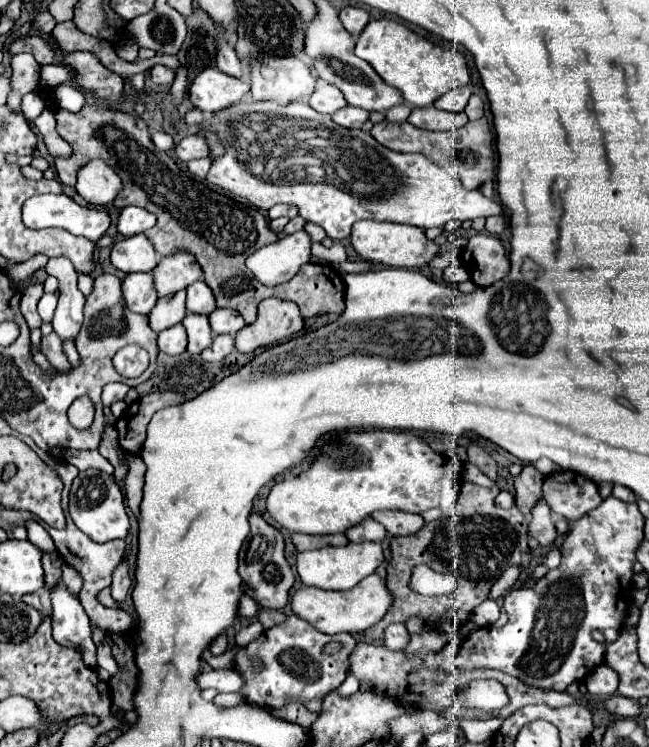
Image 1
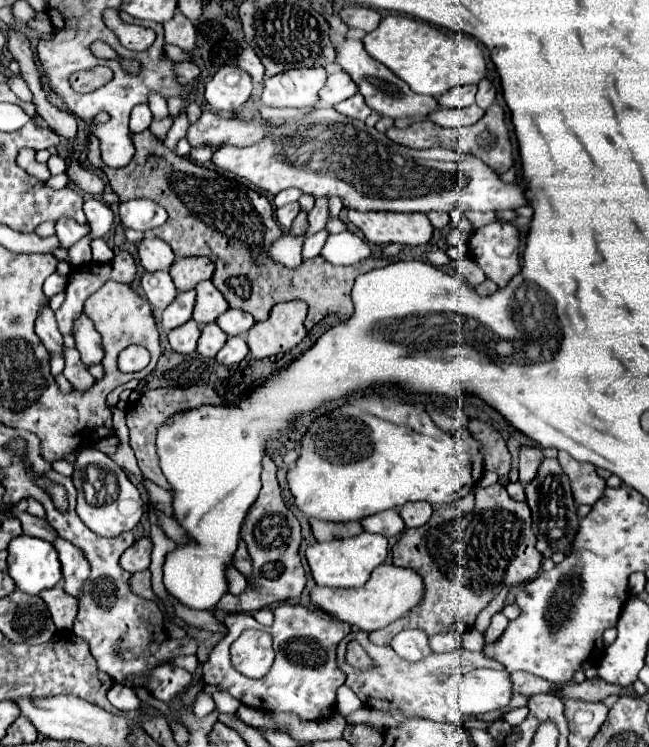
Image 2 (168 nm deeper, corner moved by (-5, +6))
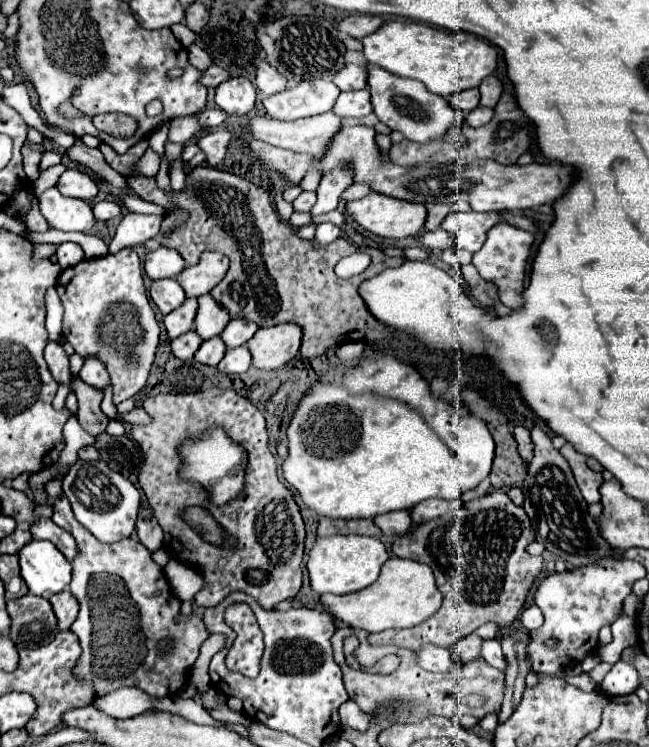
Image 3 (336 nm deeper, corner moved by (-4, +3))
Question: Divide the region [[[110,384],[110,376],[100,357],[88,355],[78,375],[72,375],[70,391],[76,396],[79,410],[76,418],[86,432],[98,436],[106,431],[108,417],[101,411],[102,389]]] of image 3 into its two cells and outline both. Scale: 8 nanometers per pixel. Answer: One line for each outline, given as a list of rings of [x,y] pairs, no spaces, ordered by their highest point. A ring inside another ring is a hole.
[[[94,355],[84,357],[84,364],[81,371],[78,372],[78,376],[84,384],[90,384],[94,388],[103,389],[110,384],[105,361],[101,361],[100,357]]]
[[[72,375],[70,391],[76,396],[79,410],[76,418],[86,432],[98,436],[106,431],[108,417],[101,411],[102,389],[84,384],[78,375]]]

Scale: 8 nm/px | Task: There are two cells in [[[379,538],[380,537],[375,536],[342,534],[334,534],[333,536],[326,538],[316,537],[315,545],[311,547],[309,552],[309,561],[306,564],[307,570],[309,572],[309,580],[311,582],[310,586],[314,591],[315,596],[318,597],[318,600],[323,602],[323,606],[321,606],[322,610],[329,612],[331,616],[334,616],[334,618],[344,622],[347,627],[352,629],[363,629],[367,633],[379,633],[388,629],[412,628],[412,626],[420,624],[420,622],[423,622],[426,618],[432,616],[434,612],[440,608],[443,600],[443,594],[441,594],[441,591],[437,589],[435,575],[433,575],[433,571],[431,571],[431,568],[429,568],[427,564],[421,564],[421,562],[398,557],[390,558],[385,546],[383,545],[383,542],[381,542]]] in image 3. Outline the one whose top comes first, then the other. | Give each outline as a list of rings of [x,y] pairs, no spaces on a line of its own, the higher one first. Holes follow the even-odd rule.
[[[334,534],[326,538],[316,537],[306,564],[310,586],[315,596],[325,593],[349,595],[368,588],[380,575],[381,567],[390,557],[383,542],[375,536]]]
[[[395,557],[387,559],[384,567],[381,567],[379,577],[368,588],[363,588],[363,590],[349,595],[325,593],[318,596],[318,600],[323,602],[322,610],[329,612],[331,616],[344,622],[347,627],[363,629],[367,633],[379,633],[388,629],[412,628],[412,626],[425,621],[426,618],[432,616],[440,608],[443,594],[437,589],[435,575],[433,575],[433,571],[427,564]]]

